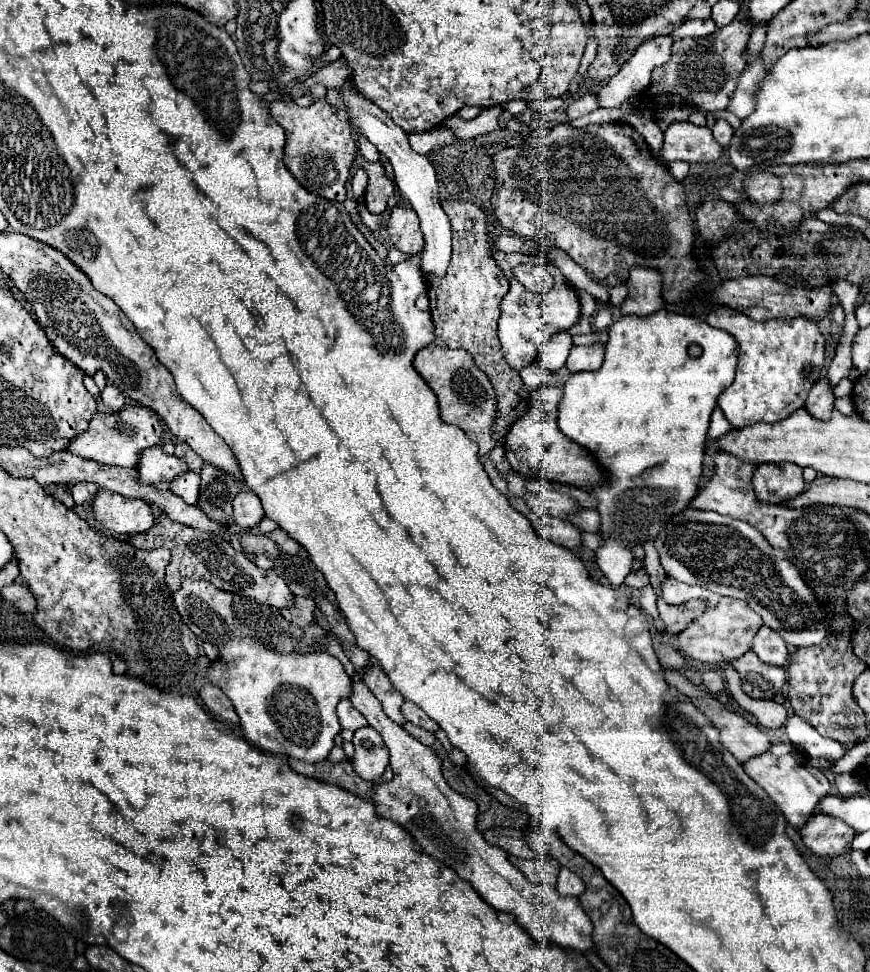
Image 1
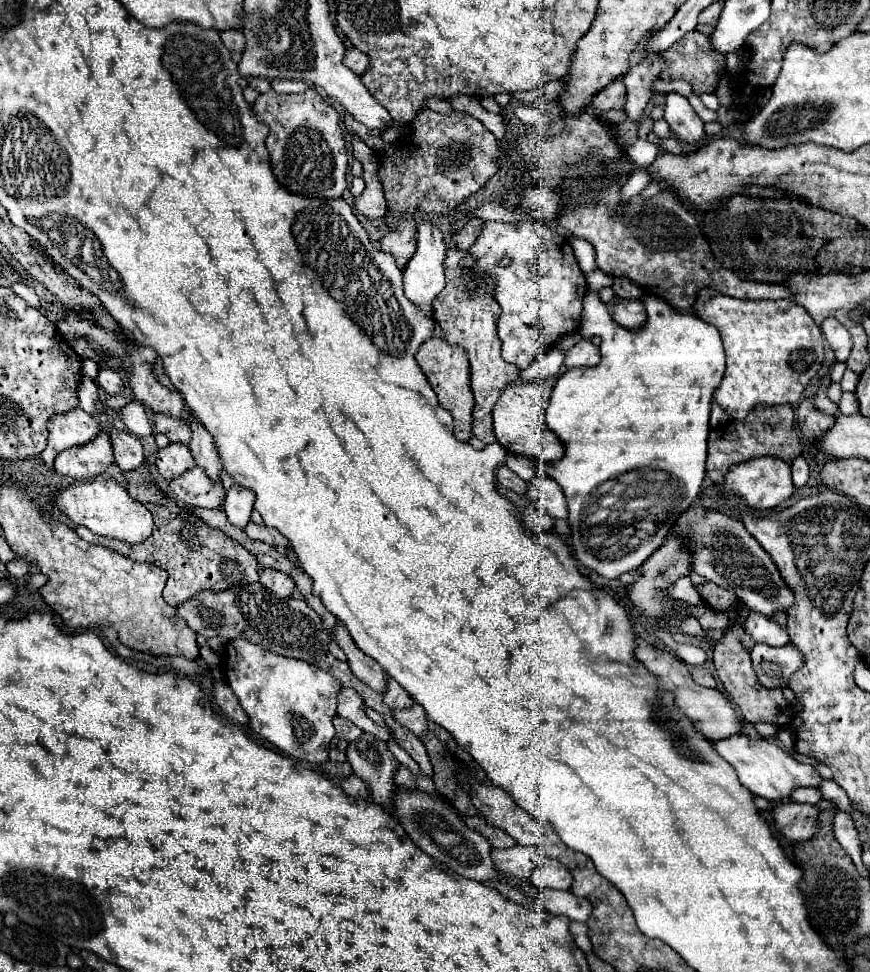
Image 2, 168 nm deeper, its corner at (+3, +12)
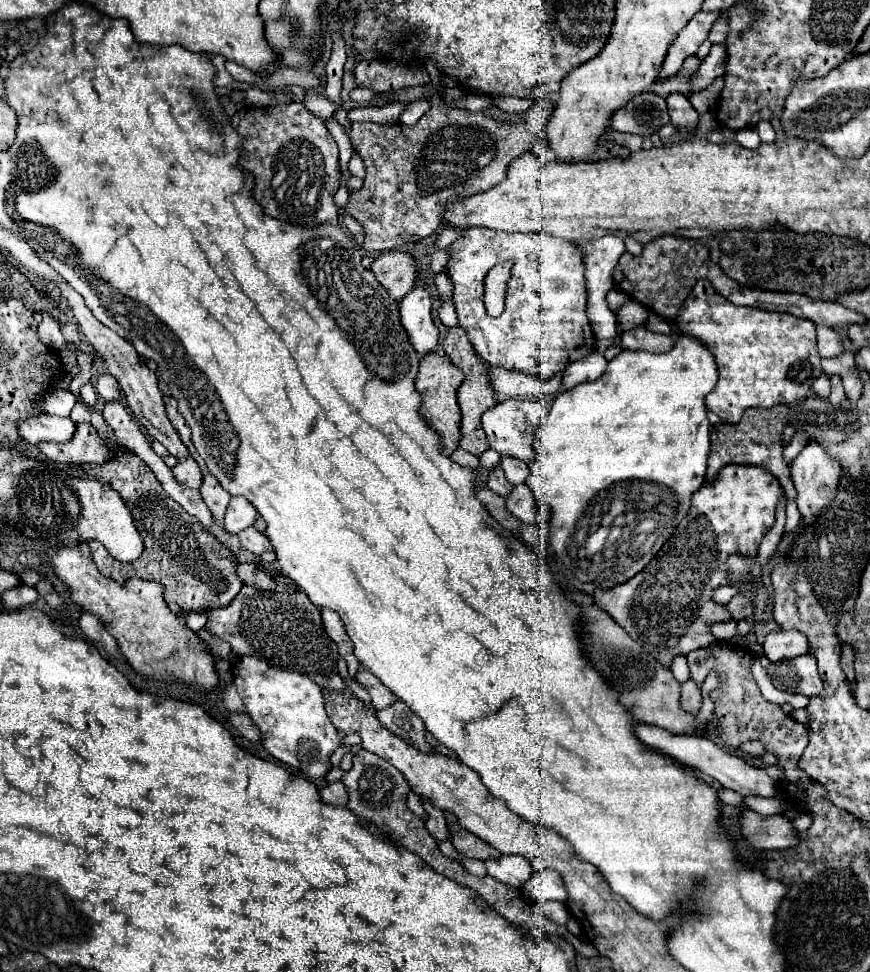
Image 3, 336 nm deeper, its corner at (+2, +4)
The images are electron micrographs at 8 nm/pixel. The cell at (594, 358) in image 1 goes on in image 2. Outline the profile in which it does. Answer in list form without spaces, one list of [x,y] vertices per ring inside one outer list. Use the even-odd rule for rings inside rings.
[[[579,340],[571,350],[565,352],[565,366],[595,366],[599,364],[599,348],[593,346],[589,340]]]

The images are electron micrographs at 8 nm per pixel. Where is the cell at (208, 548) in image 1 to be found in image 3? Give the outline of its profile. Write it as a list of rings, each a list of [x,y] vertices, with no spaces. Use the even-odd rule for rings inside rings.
[[[124,448],[124,450],[118,450],[116,454],[112,454],[106,464],[82,466],[82,470],[90,476],[96,476],[96,478],[110,482],[110,486],[116,492],[120,492],[120,496],[122,496],[124,504],[130,508],[132,518],[136,522],[136,528],[144,540],[142,556],[130,564],[128,562],[124,564],[124,562],[118,562],[116,558],[112,558],[100,542],[88,542],[88,546],[92,550],[92,558],[104,576],[110,576],[112,580],[116,580],[120,584],[124,584],[126,580],[130,580],[134,576],[144,578],[144,580],[156,580],[164,586],[164,600],[180,606],[184,612],[204,612],[204,610],[212,610],[212,608],[222,608],[234,600],[234,596],[240,592],[240,588],[244,584],[236,576],[236,562],[234,562],[230,550],[226,546],[222,546],[214,534],[210,534],[194,516],[184,512],[184,508],[162,490],[162,484],[156,480],[156,476],[152,474],[152,470],[148,468],[146,462],[142,462],[134,452]]]

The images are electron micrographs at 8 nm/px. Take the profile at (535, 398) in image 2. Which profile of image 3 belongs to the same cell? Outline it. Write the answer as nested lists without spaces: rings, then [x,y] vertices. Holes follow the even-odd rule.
[[[532,398],[532,400],[502,400],[490,410],[482,414],[482,428],[488,436],[490,448],[494,448],[502,456],[514,456],[518,460],[524,460],[530,464],[534,460],[534,448],[532,448],[532,430],[536,424],[540,424],[546,414],[548,406],[544,400]]]

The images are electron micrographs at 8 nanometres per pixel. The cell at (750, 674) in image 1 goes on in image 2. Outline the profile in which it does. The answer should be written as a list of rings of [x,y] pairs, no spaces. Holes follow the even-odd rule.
[[[755,644],[751,648],[751,662],[763,686],[785,688],[789,682],[789,676],[801,668],[803,658],[789,644],[781,648],[771,648],[767,644]]]

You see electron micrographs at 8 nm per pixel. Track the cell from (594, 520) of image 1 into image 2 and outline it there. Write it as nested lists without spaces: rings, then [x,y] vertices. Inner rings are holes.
[[[535,476],[529,484],[531,488],[531,498],[537,504],[539,510],[551,514],[553,518],[567,518],[569,508],[567,508],[567,498],[563,490],[559,490],[559,484],[547,476]]]

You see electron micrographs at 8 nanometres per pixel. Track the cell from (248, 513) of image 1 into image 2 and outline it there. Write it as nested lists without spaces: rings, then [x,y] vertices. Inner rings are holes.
[[[231,486],[227,490],[225,502],[223,502],[223,510],[229,518],[231,524],[245,528],[245,524],[251,518],[251,510],[253,510],[253,502],[255,502],[255,494],[253,490],[247,490],[243,486]]]

